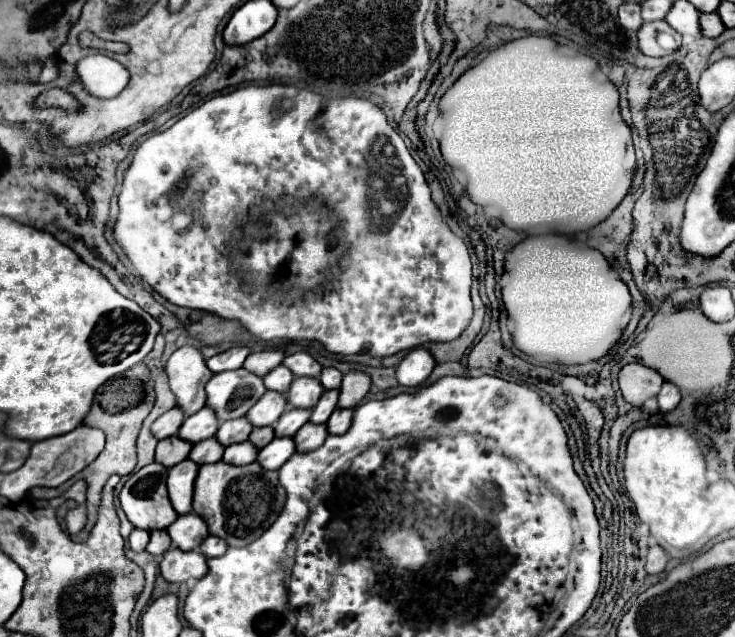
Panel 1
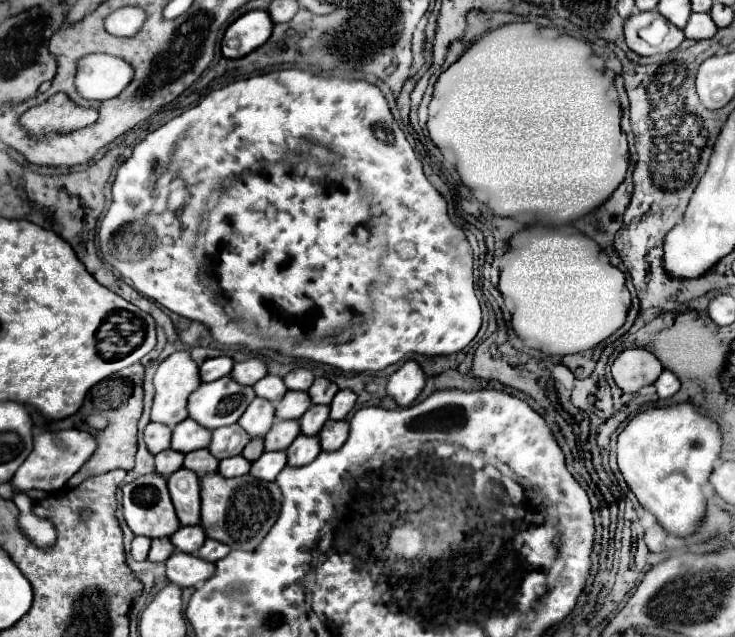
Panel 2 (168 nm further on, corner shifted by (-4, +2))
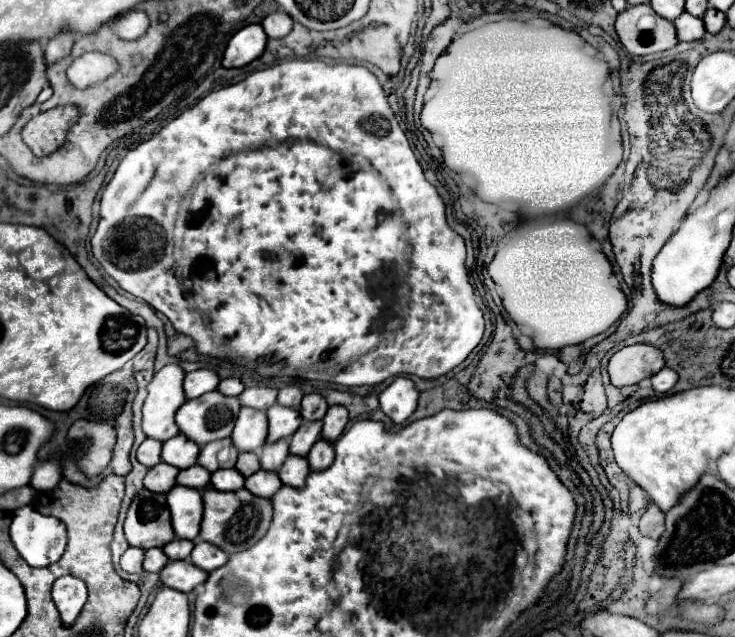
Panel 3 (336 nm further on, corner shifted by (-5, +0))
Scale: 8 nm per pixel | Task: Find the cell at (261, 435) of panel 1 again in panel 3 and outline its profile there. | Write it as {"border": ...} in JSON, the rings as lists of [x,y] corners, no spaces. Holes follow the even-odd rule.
{"border":[[[240,453],[236,467],[240,469],[240,473],[244,477],[248,477],[248,475],[252,475],[252,473],[256,473],[260,469],[260,461],[258,461],[256,453]]]}

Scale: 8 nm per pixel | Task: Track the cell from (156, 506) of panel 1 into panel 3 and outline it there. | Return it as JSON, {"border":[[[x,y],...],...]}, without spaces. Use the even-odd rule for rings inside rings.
{"border":[[[142,489],[128,509],[124,521],[124,533],[132,547],[164,547],[176,535],[172,531],[172,519],[164,493]]]}

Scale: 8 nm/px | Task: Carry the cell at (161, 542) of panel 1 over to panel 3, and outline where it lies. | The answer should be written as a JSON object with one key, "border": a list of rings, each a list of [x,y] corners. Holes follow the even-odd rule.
{"border":[[[152,547],[152,549],[148,549],[146,551],[146,559],[144,559],[144,571],[154,571],[154,573],[158,573],[158,571],[162,571],[162,567],[168,563],[168,557],[164,555],[164,551],[162,549],[158,549],[158,547]]]}

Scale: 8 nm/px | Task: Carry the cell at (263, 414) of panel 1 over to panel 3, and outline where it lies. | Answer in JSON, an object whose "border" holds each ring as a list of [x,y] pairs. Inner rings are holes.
{"border":[[[242,407],[236,419],[232,441],[238,451],[254,451],[266,443],[268,437],[268,419],[264,411],[256,411],[252,407]]]}

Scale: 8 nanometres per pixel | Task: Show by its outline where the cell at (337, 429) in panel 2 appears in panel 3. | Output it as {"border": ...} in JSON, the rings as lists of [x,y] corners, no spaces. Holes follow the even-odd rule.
{"border":[[[320,437],[308,453],[308,461],[312,463],[312,471],[320,471],[324,467],[330,467],[332,459],[334,459],[334,443]]]}

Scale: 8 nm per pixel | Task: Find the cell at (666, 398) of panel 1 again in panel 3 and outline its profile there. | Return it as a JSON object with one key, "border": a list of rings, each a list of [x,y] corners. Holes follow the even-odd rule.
{"border":[[[664,367],[660,373],[652,375],[650,381],[652,381],[652,387],[654,387],[656,395],[664,395],[664,393],[668,393],[668,391],[676,385],[676,381],[678,381],[678,373],[672,371],[670,367]]]}

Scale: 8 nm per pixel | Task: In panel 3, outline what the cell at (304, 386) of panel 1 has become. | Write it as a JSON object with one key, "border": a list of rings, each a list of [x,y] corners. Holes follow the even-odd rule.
{"border":[[[276,403],[266,411],[266,415],[268,415],[268,423],[270,423],[266,441],[278,441],[278,439],[290,437],[302,425],[302,415],[296,407],[284,407],[284,405]]]}

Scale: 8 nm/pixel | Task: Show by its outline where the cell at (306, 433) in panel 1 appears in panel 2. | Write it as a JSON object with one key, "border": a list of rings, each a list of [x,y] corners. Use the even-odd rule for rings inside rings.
{"border":[[[299,435],[299,437],[287,447],[285,453],[287,453],[287,465],[291,465],[291,467],[307,465],[307,463],[311,463],[311,461],[321,453],[319,439],[317,439],[317,437]]]}

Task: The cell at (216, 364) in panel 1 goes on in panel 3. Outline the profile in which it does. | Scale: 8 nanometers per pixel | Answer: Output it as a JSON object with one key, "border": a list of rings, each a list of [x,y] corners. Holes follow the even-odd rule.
{"border":[[[198,369],[186,375],[184,379],[184,393],[188,399],[200,397],[202,393],[208,393],[212,389],[216,389],[220,383],[220,377],[216,371],[212,369]]]}

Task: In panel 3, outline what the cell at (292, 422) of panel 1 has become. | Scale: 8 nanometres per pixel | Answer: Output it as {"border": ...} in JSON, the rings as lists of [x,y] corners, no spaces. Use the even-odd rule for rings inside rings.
{"border":[[[280,439],[276,443],[264,443],[262,451],[260,451],[260,465],[262,469],[268,471],[278,471],[280,463],[284,463],[284,459],[288,457],[288,439]]]}

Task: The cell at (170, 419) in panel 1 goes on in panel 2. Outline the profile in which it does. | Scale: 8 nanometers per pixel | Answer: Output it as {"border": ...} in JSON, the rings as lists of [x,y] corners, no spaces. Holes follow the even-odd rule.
{"border":[[[149,423],[145,429],[145,443],[151,455],[157,455],[161,451],[165,451],[171,443],[171,427],[167,425],[157,425],[157,423]]]}

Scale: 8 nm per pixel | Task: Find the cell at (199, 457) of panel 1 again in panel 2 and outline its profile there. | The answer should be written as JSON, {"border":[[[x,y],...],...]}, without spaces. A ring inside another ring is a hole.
{"border":[[[199,449],[199,451],[187,453],[185,461],[183,461],[183,467],[191,469],[197,477],[203,477],[207,473],[215,473],[217,465],[219,465],[219,461],[207,449]]]}

